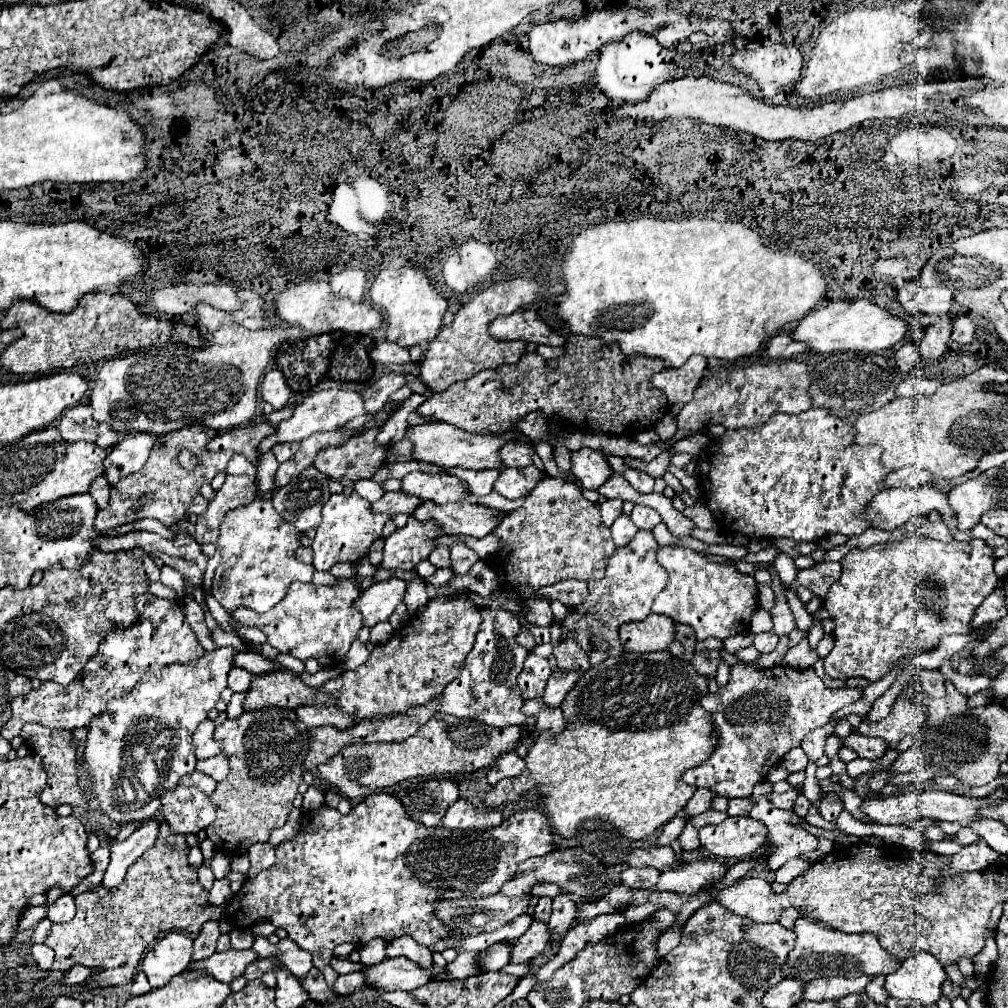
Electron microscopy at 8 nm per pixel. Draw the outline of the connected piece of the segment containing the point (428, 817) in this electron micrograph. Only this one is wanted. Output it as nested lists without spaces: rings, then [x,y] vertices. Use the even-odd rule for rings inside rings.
[[[448,778],[438,780],[424,780],[412,784],[408,794],[402,796],[402,804],[406,806],[408,814],[424,824],[424,826],[438,826],[444,818],[446,810],[460,798],[456,782]]]

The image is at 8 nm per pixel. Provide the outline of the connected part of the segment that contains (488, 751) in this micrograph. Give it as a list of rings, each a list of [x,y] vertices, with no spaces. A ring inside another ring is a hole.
[[[436,714],[430,718],[428,726],[422,726],[416,736],[406,742],[374,742],[374,744],[350,744],[340,750],[334,758],[318,766],[320,776],[338,788],[346,798],[356,800],[370,796],[376,790],[392,788],[398,782],[418,776],[438,776],[438,774],[456,774],[456,772],[476,772],[486,768],[498,756],[514,750],[520,742],[522,726],[494,728],[476,722],[464,720],[448,714]]]

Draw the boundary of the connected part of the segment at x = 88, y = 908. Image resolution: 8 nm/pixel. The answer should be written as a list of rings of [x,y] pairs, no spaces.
[[[162,826],[158,842],[146,850],[126,872],[124,882],[116,890],[104,890],[100,884],[98,888],[78,894],[76,896],[76,916],[66,924],[52,924],[50,934],[46,938],[46,946],[50,946],[56,952],[52,970],[68,970],[74,964],[82,964],[88,968],[98,968],[100,974],[86,980],[83,987],[87,990],[98,990],[106,986],[128,984],[140,960],[144,958],[148,946],[154,946],[160,942],[160,938],[168,936],[172,930],[180,930],[186,934],[198,934],[208,920],[220,920],[224,914],[224,908],[212,906],[208,902],[208,892],[198,882],[198,872],[194,866],[188,864],[188,844],[184,834],[174,834],[170,826]]]

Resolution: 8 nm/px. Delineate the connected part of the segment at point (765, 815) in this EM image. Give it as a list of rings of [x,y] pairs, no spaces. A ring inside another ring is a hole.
[[[762,796],[750,810],[750,816],[754,820],[764,822],[768,828],[768,840],[772,850],[768,858],[768,870],[776,872],[790,858],[816,850],[818,838],[808,834],[804,828],[790,824],[790,820],[796,816],[792,810],[780,810],[770,804],[772,802],[766,796]]]

